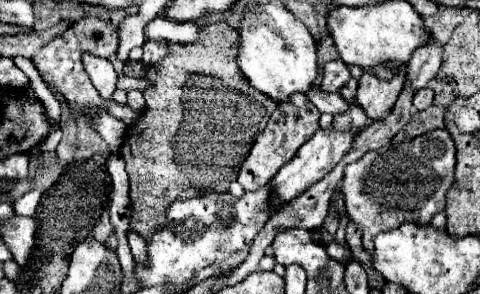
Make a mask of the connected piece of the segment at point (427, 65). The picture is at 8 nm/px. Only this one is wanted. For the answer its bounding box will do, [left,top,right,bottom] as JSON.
[404,40,442,92]

